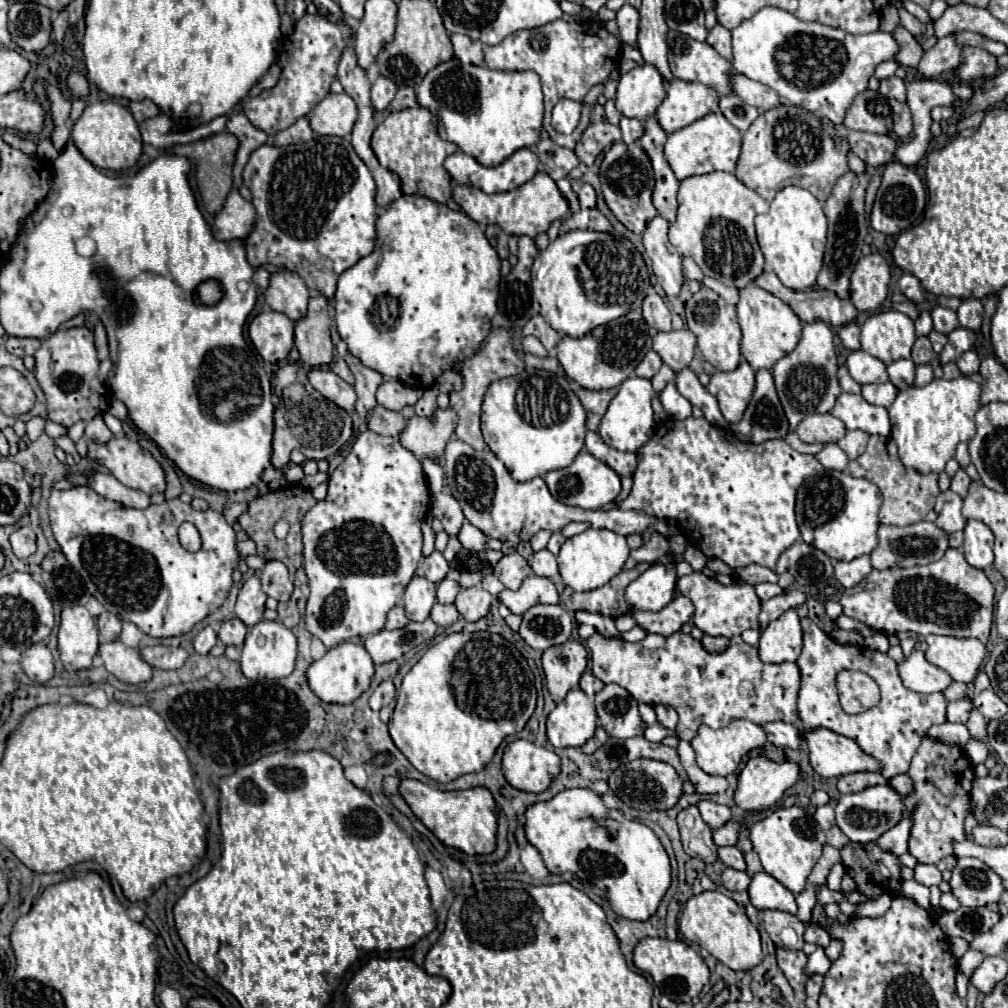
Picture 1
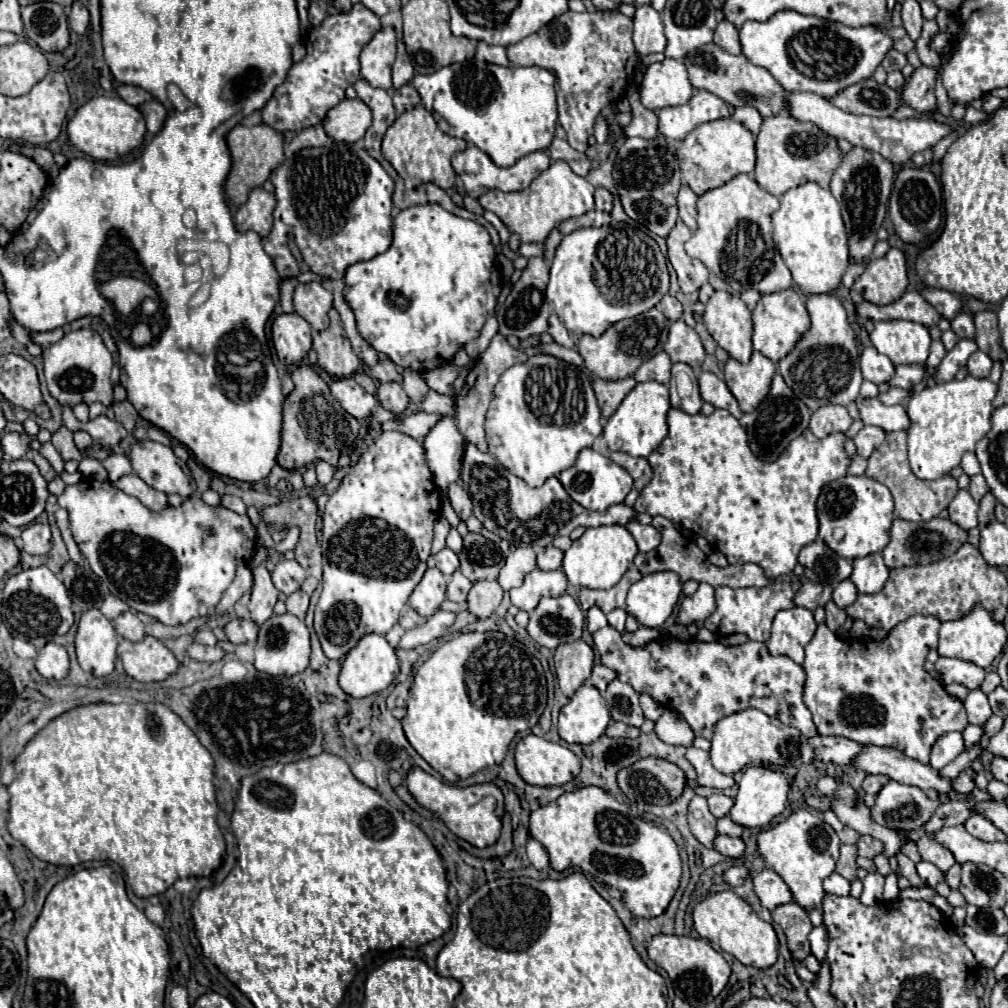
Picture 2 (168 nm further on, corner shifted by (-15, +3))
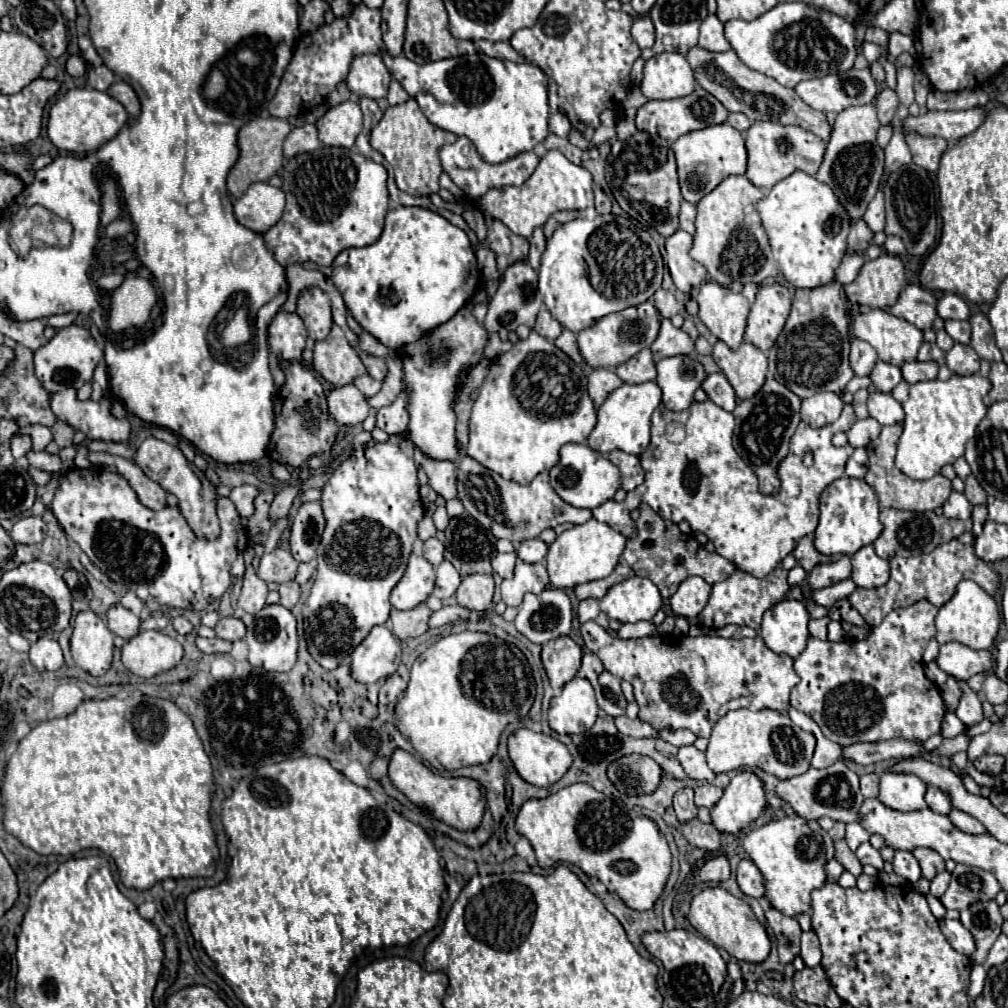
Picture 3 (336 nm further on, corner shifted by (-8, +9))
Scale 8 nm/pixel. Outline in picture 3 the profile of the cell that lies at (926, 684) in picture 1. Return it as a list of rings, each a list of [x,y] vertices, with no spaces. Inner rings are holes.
[[[947,642],[939,648],[937,666],[957,680],[969,680],[971,676],[991,670],[991,652],[989,650],[969,650],[959,642]]]

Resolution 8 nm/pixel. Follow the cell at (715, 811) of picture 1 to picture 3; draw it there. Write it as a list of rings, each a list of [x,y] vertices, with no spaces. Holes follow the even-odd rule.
[[[701,784],[695,788],[695,804],[697,806],[707,806],[707,808],[713,808],[723,796],[723,790],[713,786],[713,784]]]

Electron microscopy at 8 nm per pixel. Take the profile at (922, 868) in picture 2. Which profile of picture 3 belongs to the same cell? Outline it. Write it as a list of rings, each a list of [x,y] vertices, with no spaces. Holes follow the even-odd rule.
[[[897,850],[895,852],[893,870],[895,870],[895,874],[903,876],[909,882],[917,882],[921,878],[921,866],[919,866],[917,858],[907,850]]]

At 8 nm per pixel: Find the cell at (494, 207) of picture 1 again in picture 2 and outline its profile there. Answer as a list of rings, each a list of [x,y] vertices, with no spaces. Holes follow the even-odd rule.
[[[564,160],[552,162],[526,190],[522,192],[502,192],[502,190],[488,190],[478,198],[484,210],[494,212],[510,232],[520,236],[520,242],[544,242],[544,238],[550,234],[552,228],[556,228],[560,222],[582,216],[590,210],[594,210],[594,186],[574,174]]]

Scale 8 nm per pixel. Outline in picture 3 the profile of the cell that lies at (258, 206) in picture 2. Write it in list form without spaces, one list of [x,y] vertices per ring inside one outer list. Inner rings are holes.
[[[257,182],[251,184],[249,190],[233,204],[233,210],[241,226],[263,234],[281,218],[283,206],[285,194],[281,188],[273,188],[267,182]]]

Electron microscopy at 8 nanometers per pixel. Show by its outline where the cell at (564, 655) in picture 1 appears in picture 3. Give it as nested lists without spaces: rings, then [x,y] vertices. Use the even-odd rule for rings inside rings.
[[[561,636],[555,640],[549,640],[543,646],[541,660],[547,670],[551,688],[559,692],[569,680],[575,678],[579,666],[581,666],[581,646],[575,644],[569,636]]]

